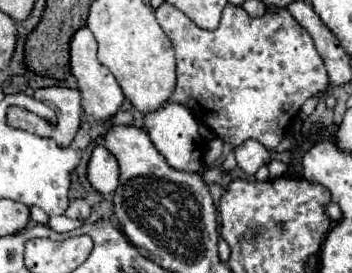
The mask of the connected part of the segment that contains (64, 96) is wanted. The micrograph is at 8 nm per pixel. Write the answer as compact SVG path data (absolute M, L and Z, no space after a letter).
M50 86L36 90L34 98L42 102L48 100L54 104L58 112L58 126L54 130L54 140L58 142L58 146L68 146L80 128L80 118L82 118L80 92L76 88Z

